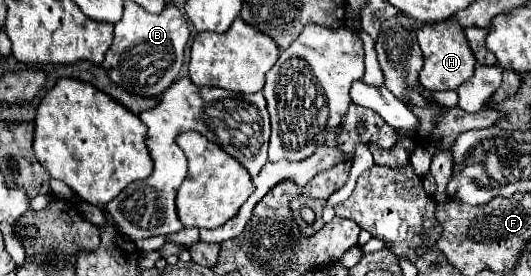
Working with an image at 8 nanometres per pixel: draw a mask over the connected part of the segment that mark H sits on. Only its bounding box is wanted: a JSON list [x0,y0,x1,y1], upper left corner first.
[417,18,475,90]

